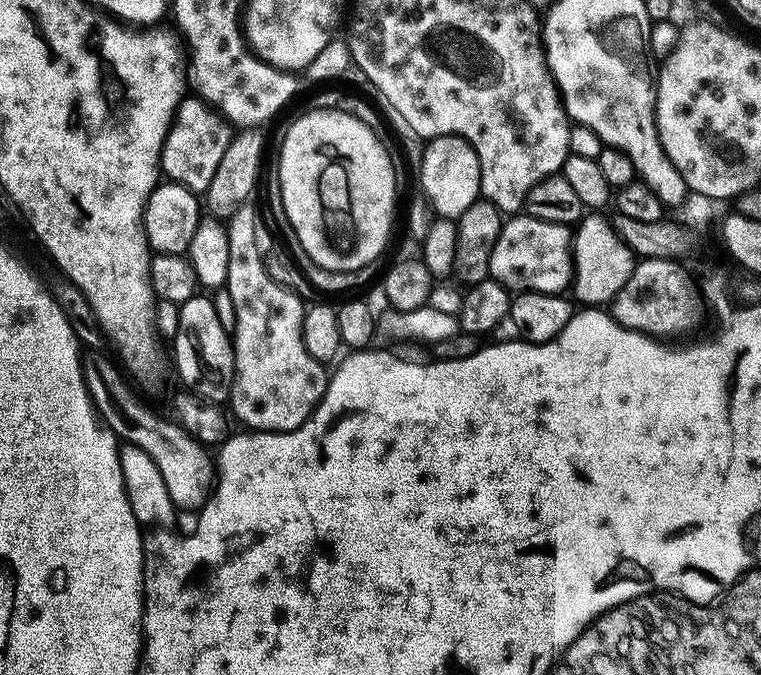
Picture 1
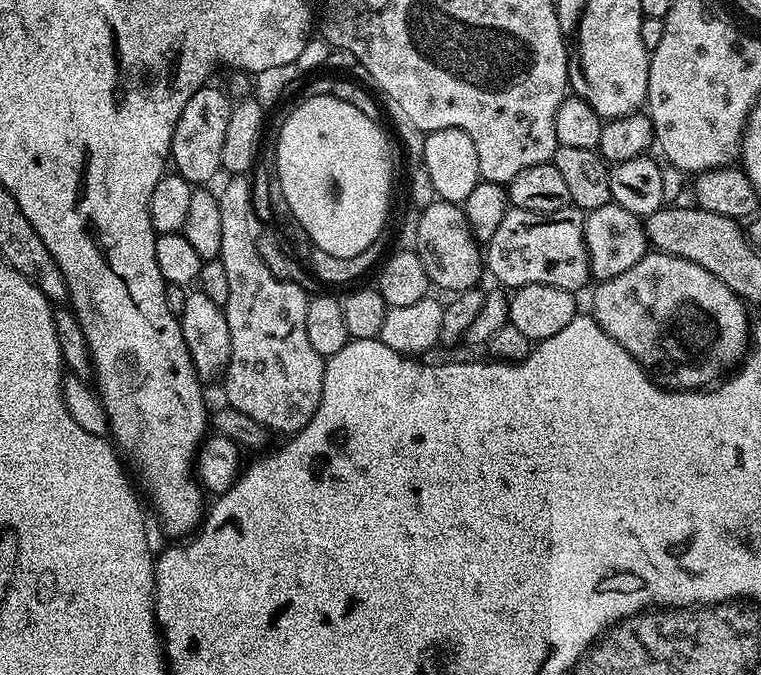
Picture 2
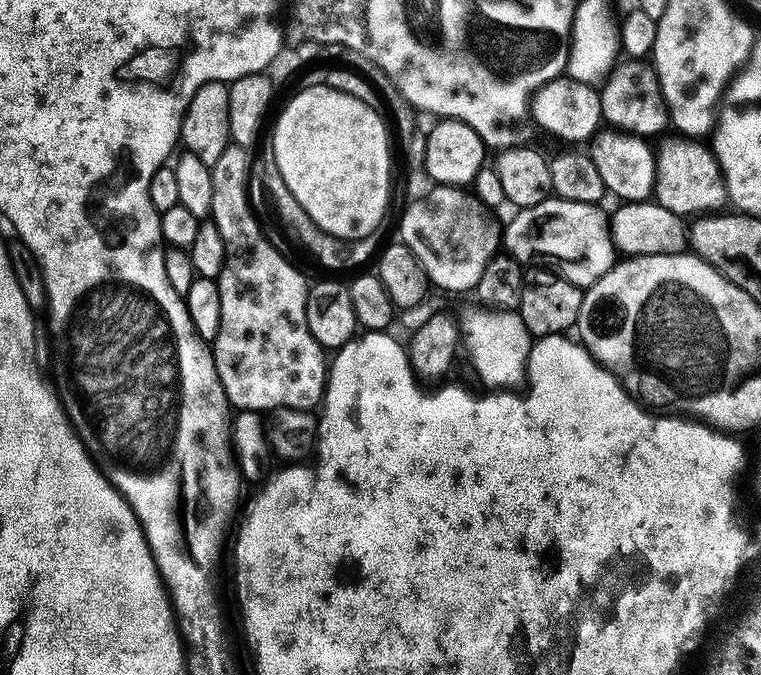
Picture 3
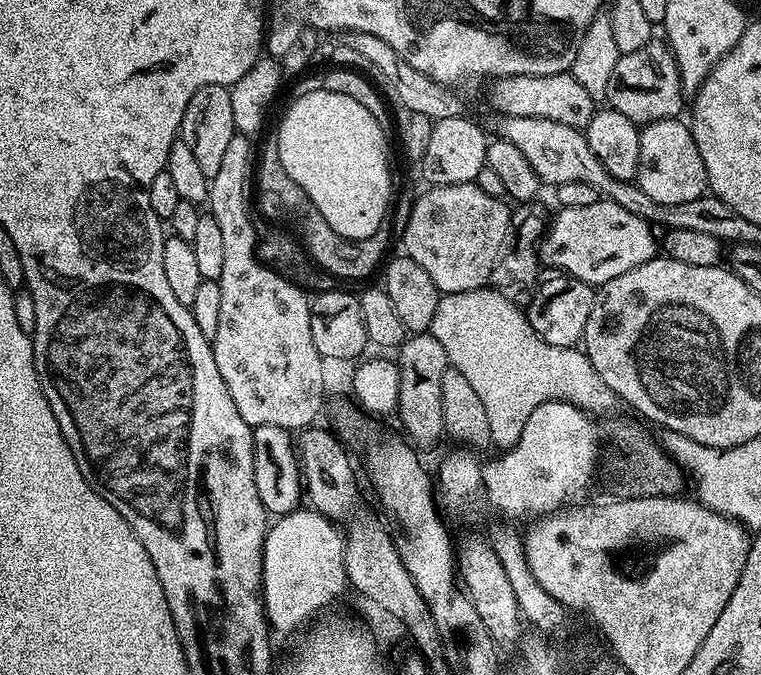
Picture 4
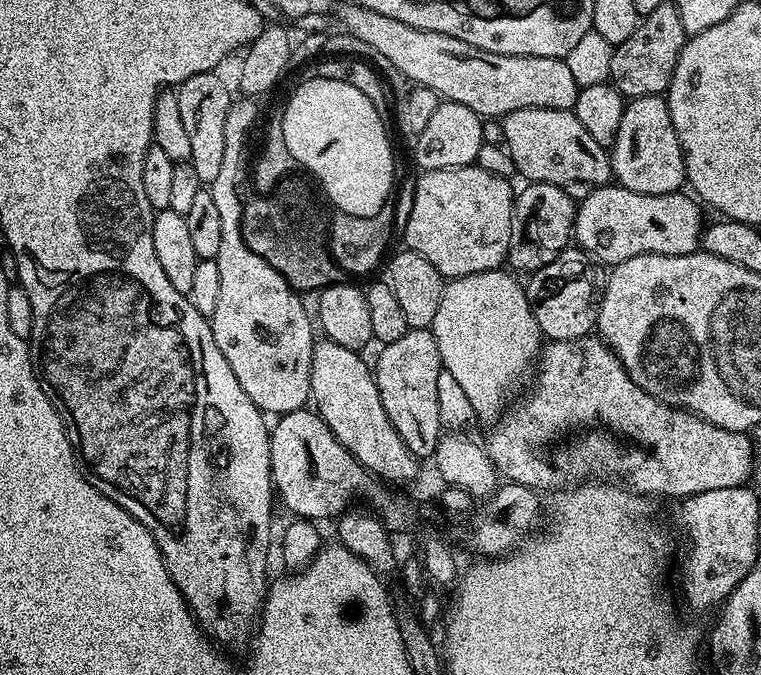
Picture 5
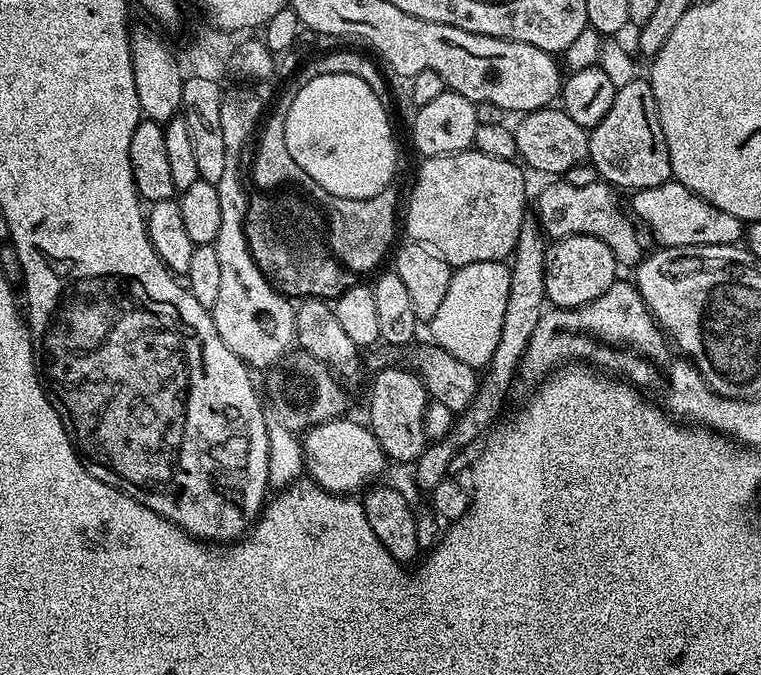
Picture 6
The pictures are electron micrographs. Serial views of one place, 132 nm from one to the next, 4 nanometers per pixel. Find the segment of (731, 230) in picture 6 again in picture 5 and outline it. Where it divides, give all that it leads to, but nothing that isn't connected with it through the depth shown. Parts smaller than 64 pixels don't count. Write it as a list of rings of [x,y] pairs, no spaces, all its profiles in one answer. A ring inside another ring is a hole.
[[[615,182],[593,187],[589,196],[579,201],[576,206],[575,243],[593,260],[604,266],[615,266],[636,255],[690,255],[701,247],[706,219],[704,220],[700,213],[701,205],[691,195],[684,195],[683,191],[670,194],[638,194],[634,190],[620,187]]]

